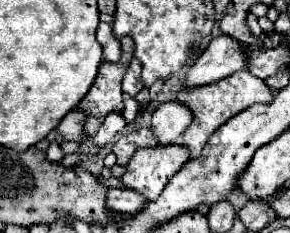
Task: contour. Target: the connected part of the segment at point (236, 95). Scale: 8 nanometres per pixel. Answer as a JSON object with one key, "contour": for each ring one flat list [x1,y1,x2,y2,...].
{"contour":[[239,70,239,72,231,74,229,78,223,78,223,80,215,82,215,84,181,90,177,94,177,102,189,106,189,110,193,114,193,122,183,134,183,144,189,148,191,158,199,158,199,154,201,154,205,142,209,140,209,136,221,124,225,124,231,116,239,114,241,110,245,110,245,108,249,108,253,104,269,104,269,100,273,100,271,90,267,88,267,84,263,80,259,80,257,76,249,74,249,70]]}

